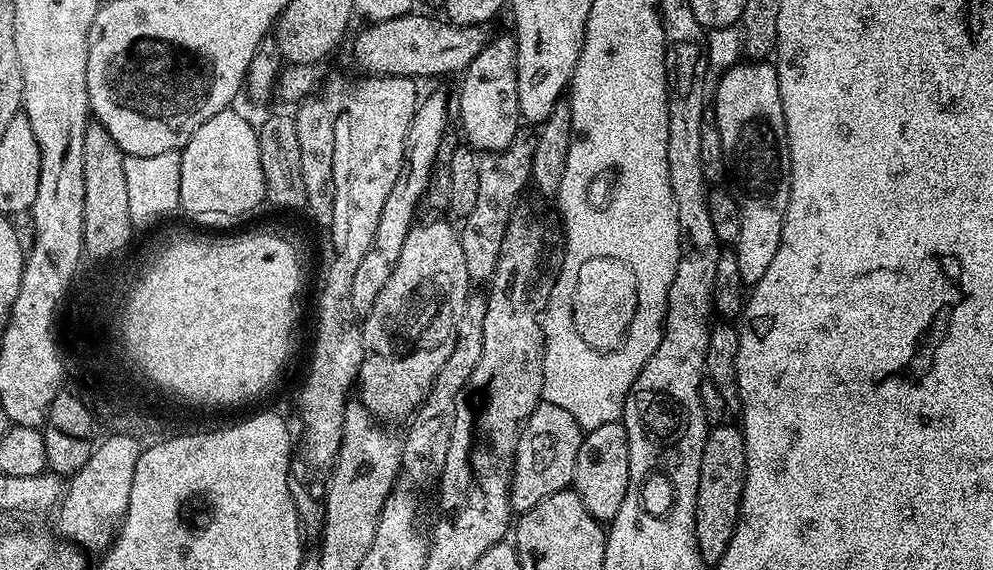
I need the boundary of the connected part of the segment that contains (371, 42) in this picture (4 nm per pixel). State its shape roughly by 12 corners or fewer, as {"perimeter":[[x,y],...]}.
{"perimeter":[[411,12],[367,25],[365,75],[463,73],[496,35]]}

